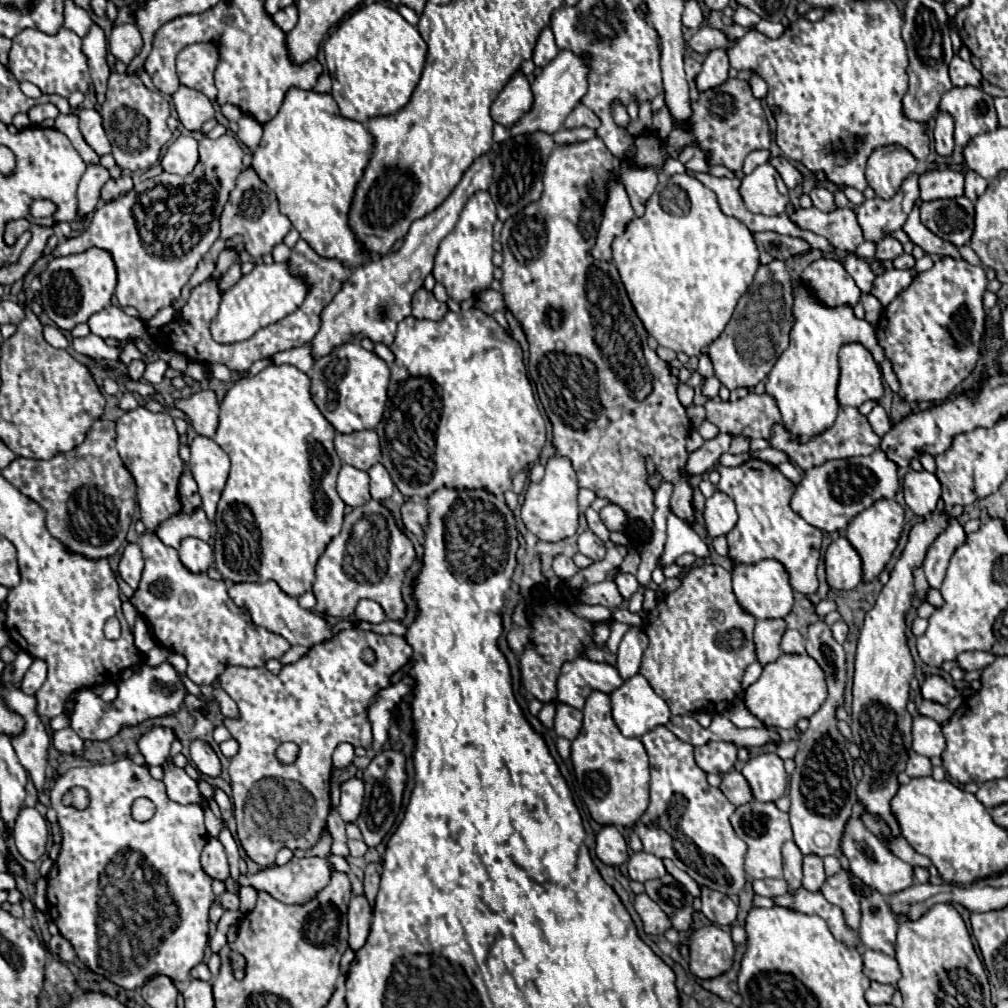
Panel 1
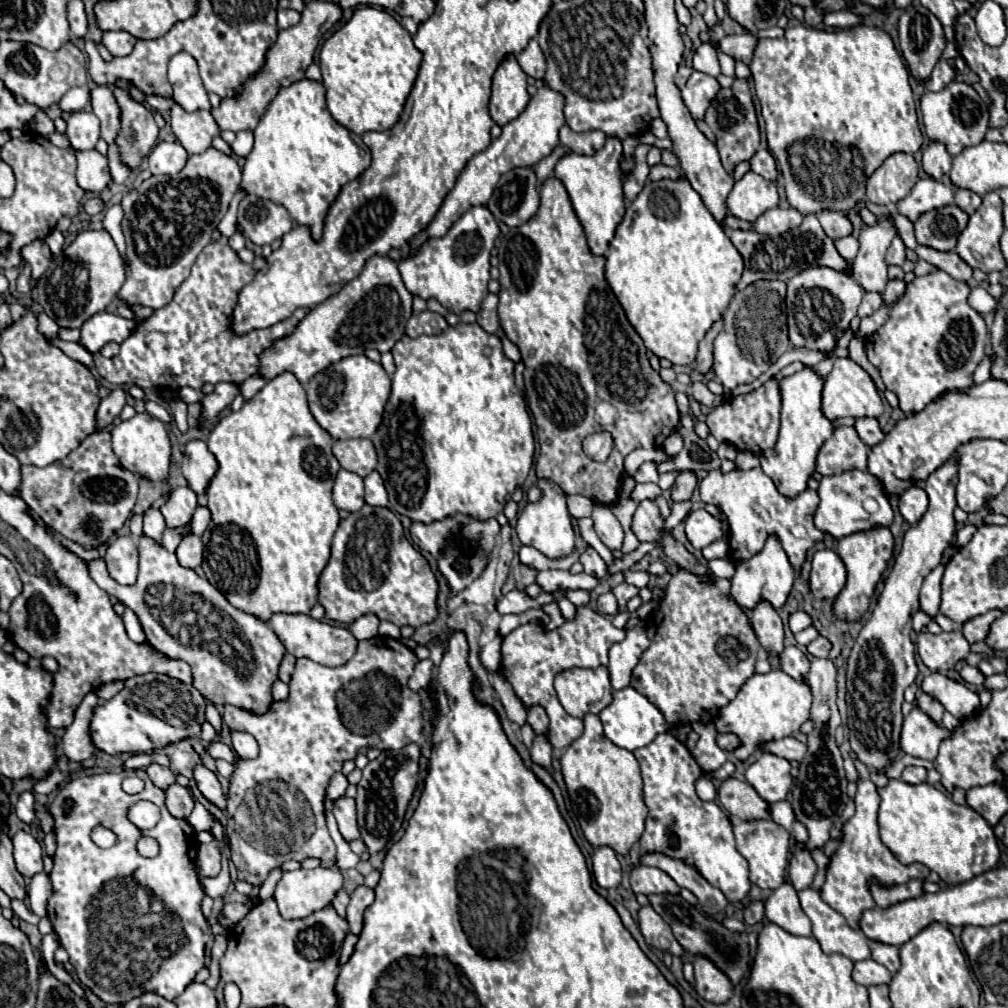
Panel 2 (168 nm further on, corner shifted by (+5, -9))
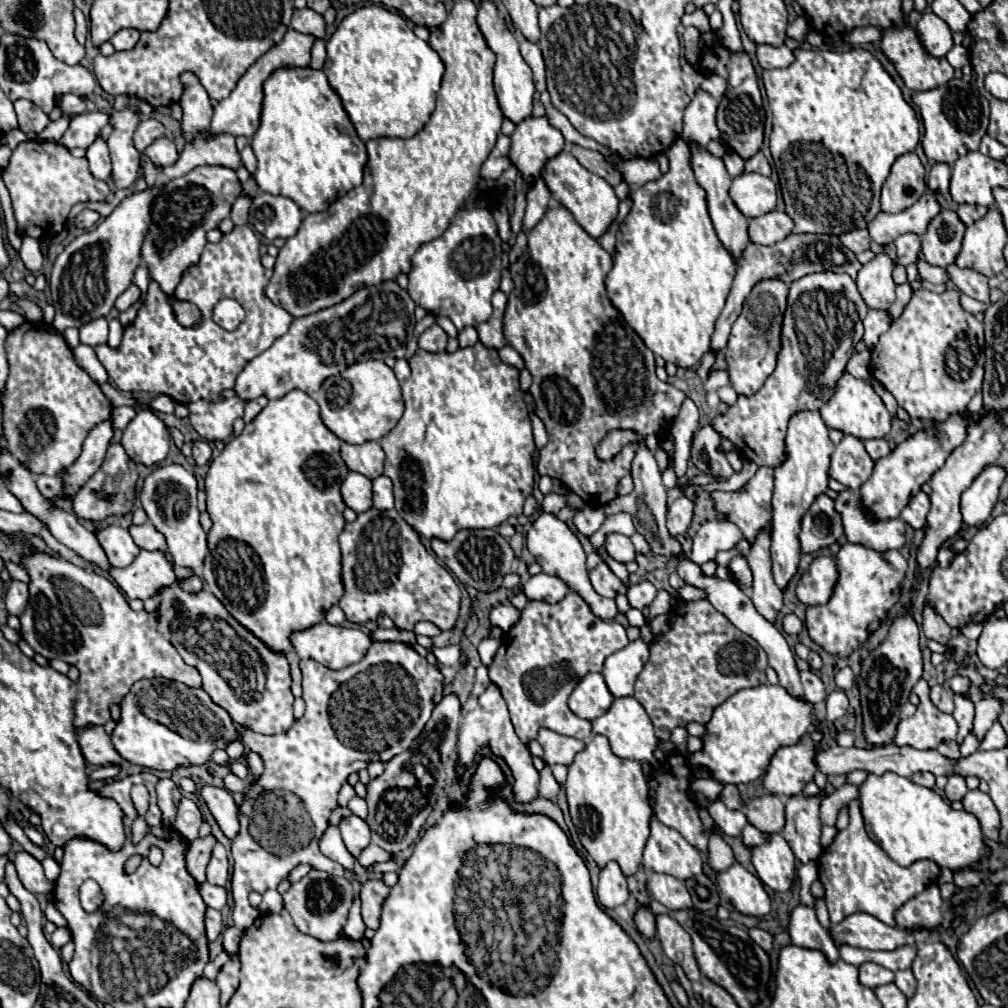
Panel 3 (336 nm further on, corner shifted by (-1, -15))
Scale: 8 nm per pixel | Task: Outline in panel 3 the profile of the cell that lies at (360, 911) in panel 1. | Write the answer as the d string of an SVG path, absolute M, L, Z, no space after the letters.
M370 879L360 887L360 901L362 901L362 919L366 927L378 929L380 925L380 911L382 903L388 897L390 887L382 879Z

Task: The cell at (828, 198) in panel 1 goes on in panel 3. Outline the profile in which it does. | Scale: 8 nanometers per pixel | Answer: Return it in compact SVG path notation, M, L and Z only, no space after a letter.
M854 229L854 231L850 231L850 233L844 233L842 237L840 237L840 241L850 249L850 251L854 251L854 253L862 253L862 251L866 251L866 249L870 249L870 233L868 233L868 229Z

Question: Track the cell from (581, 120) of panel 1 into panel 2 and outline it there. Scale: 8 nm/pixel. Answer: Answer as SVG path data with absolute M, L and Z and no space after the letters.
M568 125L560 129L560 143L570 147L574 153L580 155L594 155L606 141L606 135L602 131L588 131L588 133L576 133Z

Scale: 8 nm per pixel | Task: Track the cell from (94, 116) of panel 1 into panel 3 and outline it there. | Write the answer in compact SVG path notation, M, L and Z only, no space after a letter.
M92 111L92 113L80 113L70 119L70 125L66 133L60 139L60 145L74 149L74 147L90 147L94 139L98 137L100 129L110 121L110 115L104 111Z

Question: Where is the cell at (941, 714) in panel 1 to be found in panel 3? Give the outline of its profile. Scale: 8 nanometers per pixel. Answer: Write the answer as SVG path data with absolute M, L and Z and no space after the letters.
M934 685L930 689L930 699L932 703L944 711L944 713L952 713L954 711L954 701L952 701L952 691L946 685Z

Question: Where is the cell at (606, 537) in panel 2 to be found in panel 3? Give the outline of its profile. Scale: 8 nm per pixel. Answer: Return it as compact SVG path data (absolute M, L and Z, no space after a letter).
M608 533L606 535L606 551L618 563L630 563L636 557L636 551L634 551L630 537L620 535L620 533Z

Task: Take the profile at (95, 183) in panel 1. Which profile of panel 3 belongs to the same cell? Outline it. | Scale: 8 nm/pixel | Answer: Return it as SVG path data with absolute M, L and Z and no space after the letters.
M98 135L98 139L86 149L86 159L90 163L90 171L96 179L106 181L110 177L112 165L110 165L110 153L108 153L108 145L102 139L102 135Z

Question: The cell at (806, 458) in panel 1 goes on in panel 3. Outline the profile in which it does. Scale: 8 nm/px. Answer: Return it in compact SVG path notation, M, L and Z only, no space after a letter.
M844 435L844 439L836 445L836 451L832 453L830 477L852 491L858 491L870 477L872 467L874 461L866 453L864 443L852 435Z

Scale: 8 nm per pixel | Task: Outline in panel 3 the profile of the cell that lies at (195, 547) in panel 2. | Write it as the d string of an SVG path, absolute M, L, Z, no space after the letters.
M164 465L156 467L142 485L142 491L138 495L142 509L148 515L148 521L164 535L168 553L172 555L174 563L180 567L190 567L192 571L202 569L204 557L208 553L206 547L206 533L200 527L200 511L196 507L196 477L186 471L182 465Z

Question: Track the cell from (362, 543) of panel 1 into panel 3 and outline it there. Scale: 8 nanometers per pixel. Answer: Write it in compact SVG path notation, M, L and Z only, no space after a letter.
M372 507L360 513L356 521L346 523L346 527L342 529L340 547L342 547L342 579L346 593L338 605L346 613L348 621L366 623L368 619L376 619L378 613L386 613L396 623L398 629L414 629L418 621L432 621L442 631L454 627L460 611L460 587L456 585L454 577L442 565L438 565L438 561L426 551L418 533L398 515L396 509L384 513Z

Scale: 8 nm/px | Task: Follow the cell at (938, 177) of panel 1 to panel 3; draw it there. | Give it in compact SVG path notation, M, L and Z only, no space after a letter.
M924 193L912 207L900 213L878 213L878 217L868 225L868 231L872 239L886 247L892 243L898 235L904 233L916 233L922 235L928 227L928 223L942 211L940 203L936 201L936 195Z

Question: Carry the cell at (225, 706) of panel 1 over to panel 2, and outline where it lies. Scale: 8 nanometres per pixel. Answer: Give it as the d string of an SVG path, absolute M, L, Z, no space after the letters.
M230 731L232 735L232 749L244 757L244 759L254 759L258 755L258 743L252 735L244 731Z

